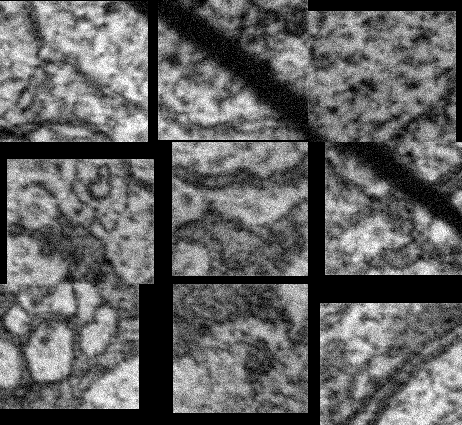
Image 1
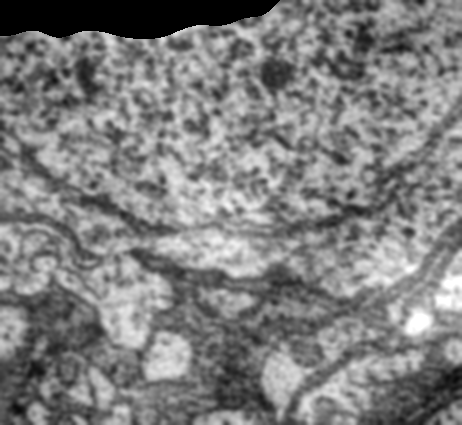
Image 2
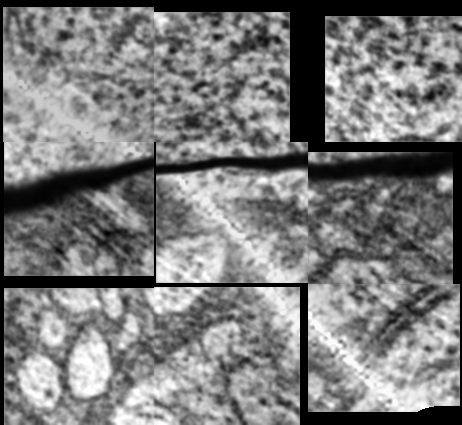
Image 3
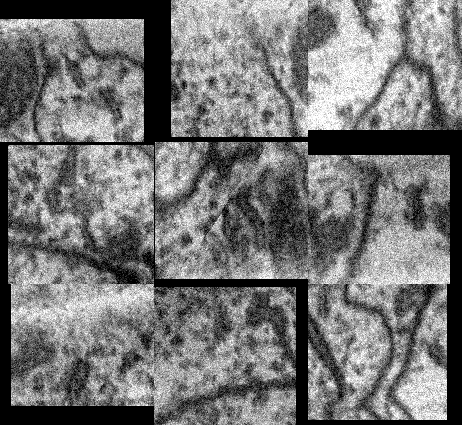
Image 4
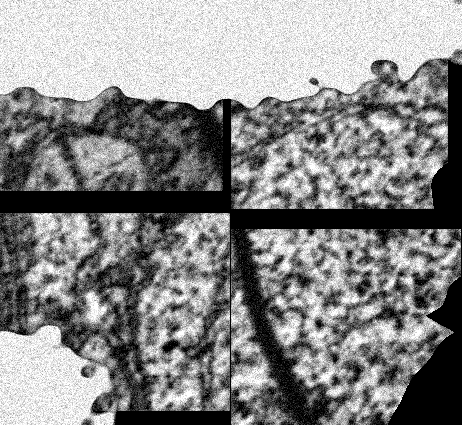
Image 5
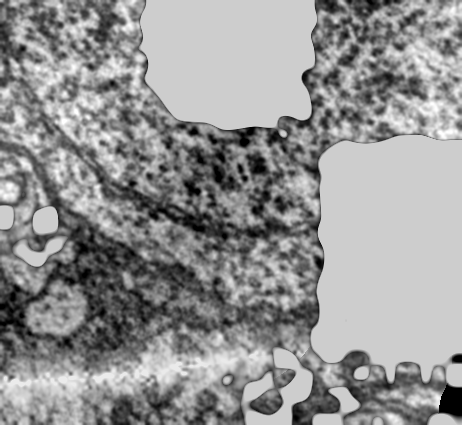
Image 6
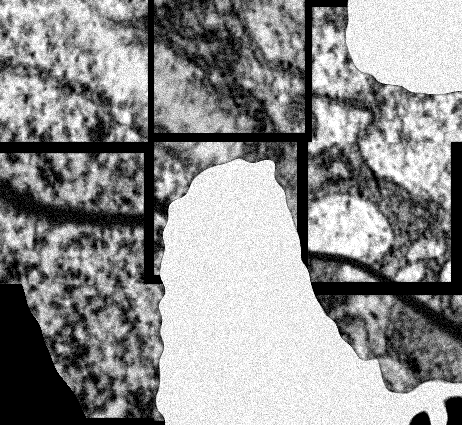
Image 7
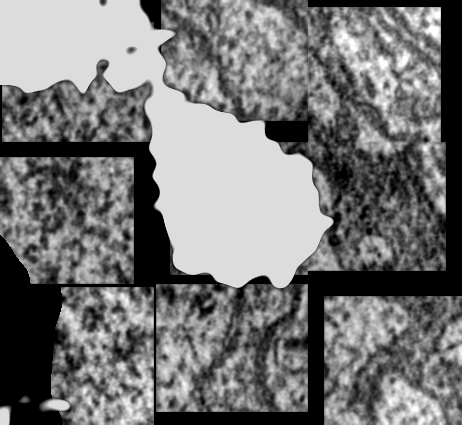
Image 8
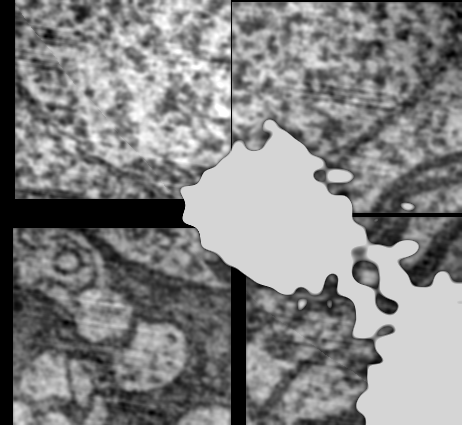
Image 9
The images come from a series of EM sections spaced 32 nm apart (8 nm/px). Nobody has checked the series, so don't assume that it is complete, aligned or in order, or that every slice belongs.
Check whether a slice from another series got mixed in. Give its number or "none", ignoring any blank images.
4

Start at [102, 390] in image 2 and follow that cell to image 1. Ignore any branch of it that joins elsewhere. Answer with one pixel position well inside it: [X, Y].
[89, 300]

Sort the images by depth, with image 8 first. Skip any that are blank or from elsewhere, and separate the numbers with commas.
8, 1, 2, 6, 5, 9, 7, 3

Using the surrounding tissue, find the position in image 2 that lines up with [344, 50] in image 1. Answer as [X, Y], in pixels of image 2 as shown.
[327, 97]

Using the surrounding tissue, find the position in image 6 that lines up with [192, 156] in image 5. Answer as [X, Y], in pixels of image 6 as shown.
[143, 289]

